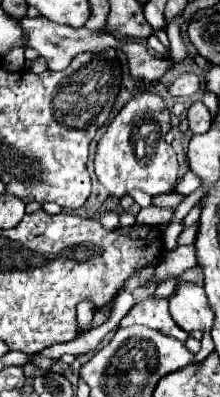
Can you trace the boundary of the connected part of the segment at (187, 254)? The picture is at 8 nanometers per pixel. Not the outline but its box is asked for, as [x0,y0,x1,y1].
[148,246,198,282]

